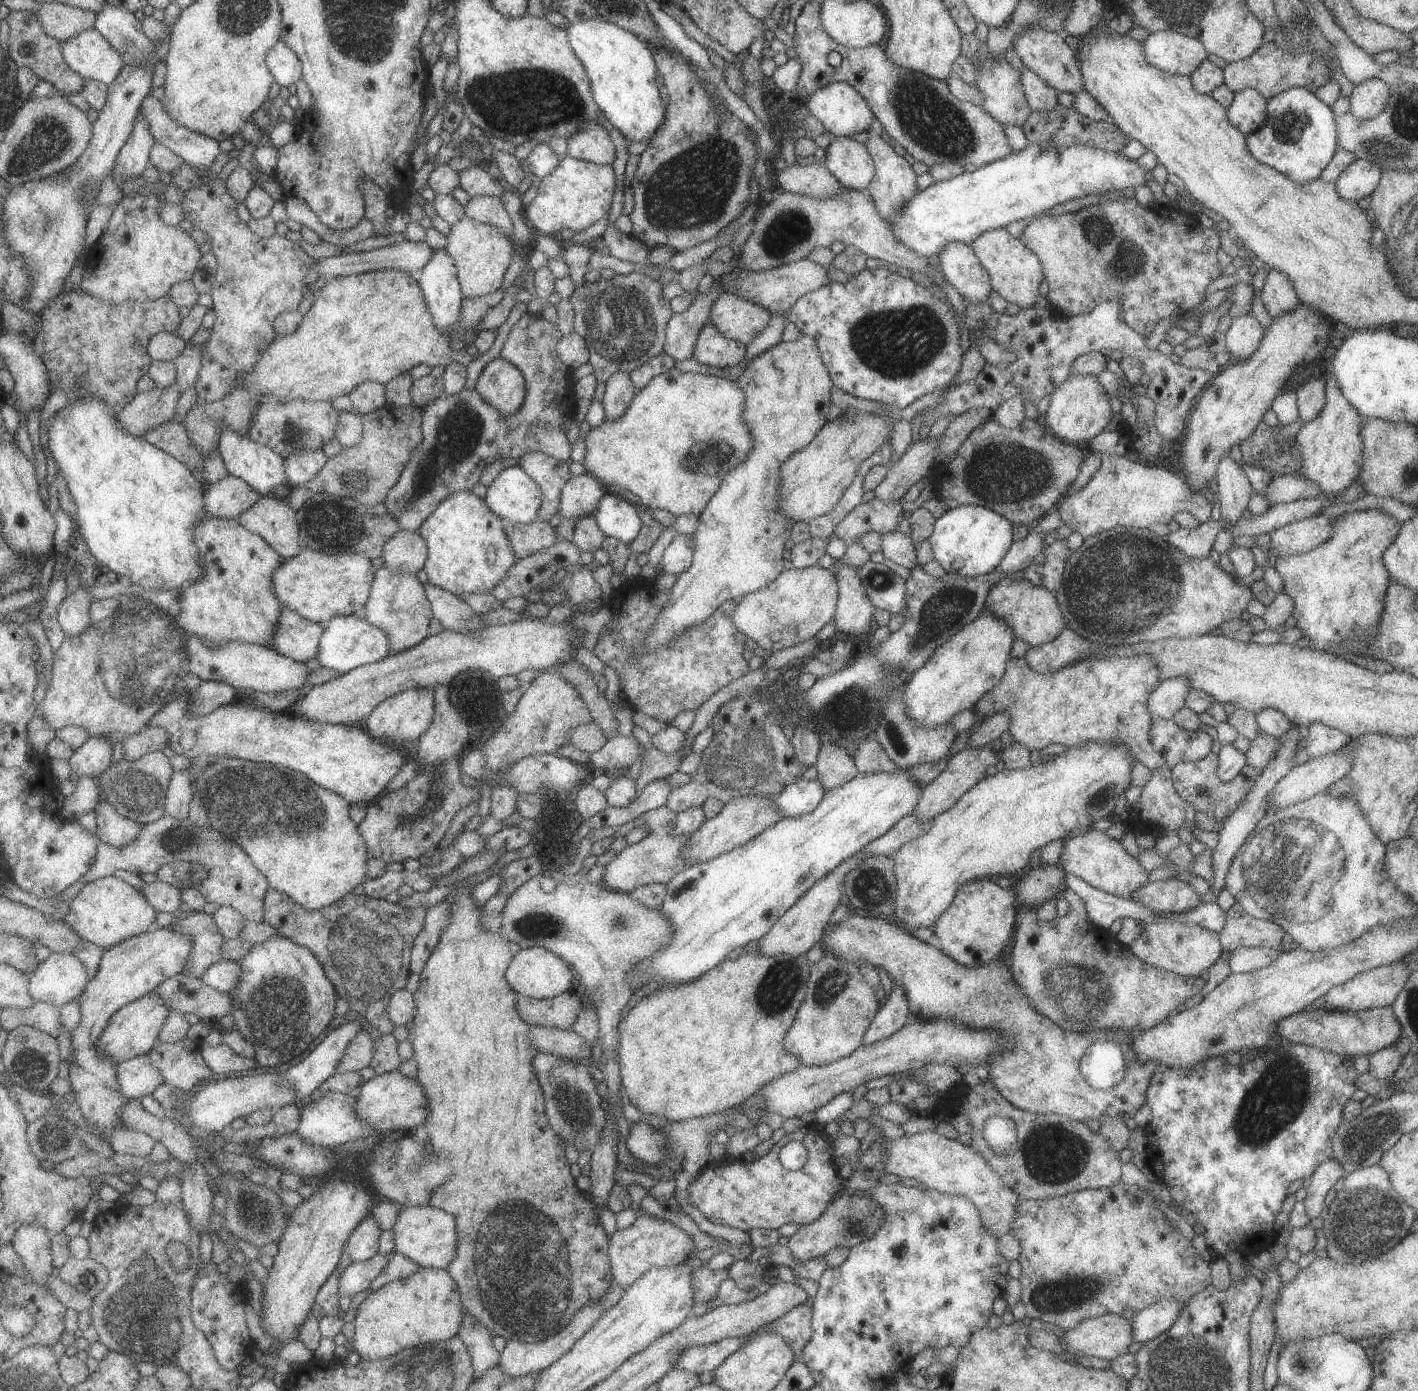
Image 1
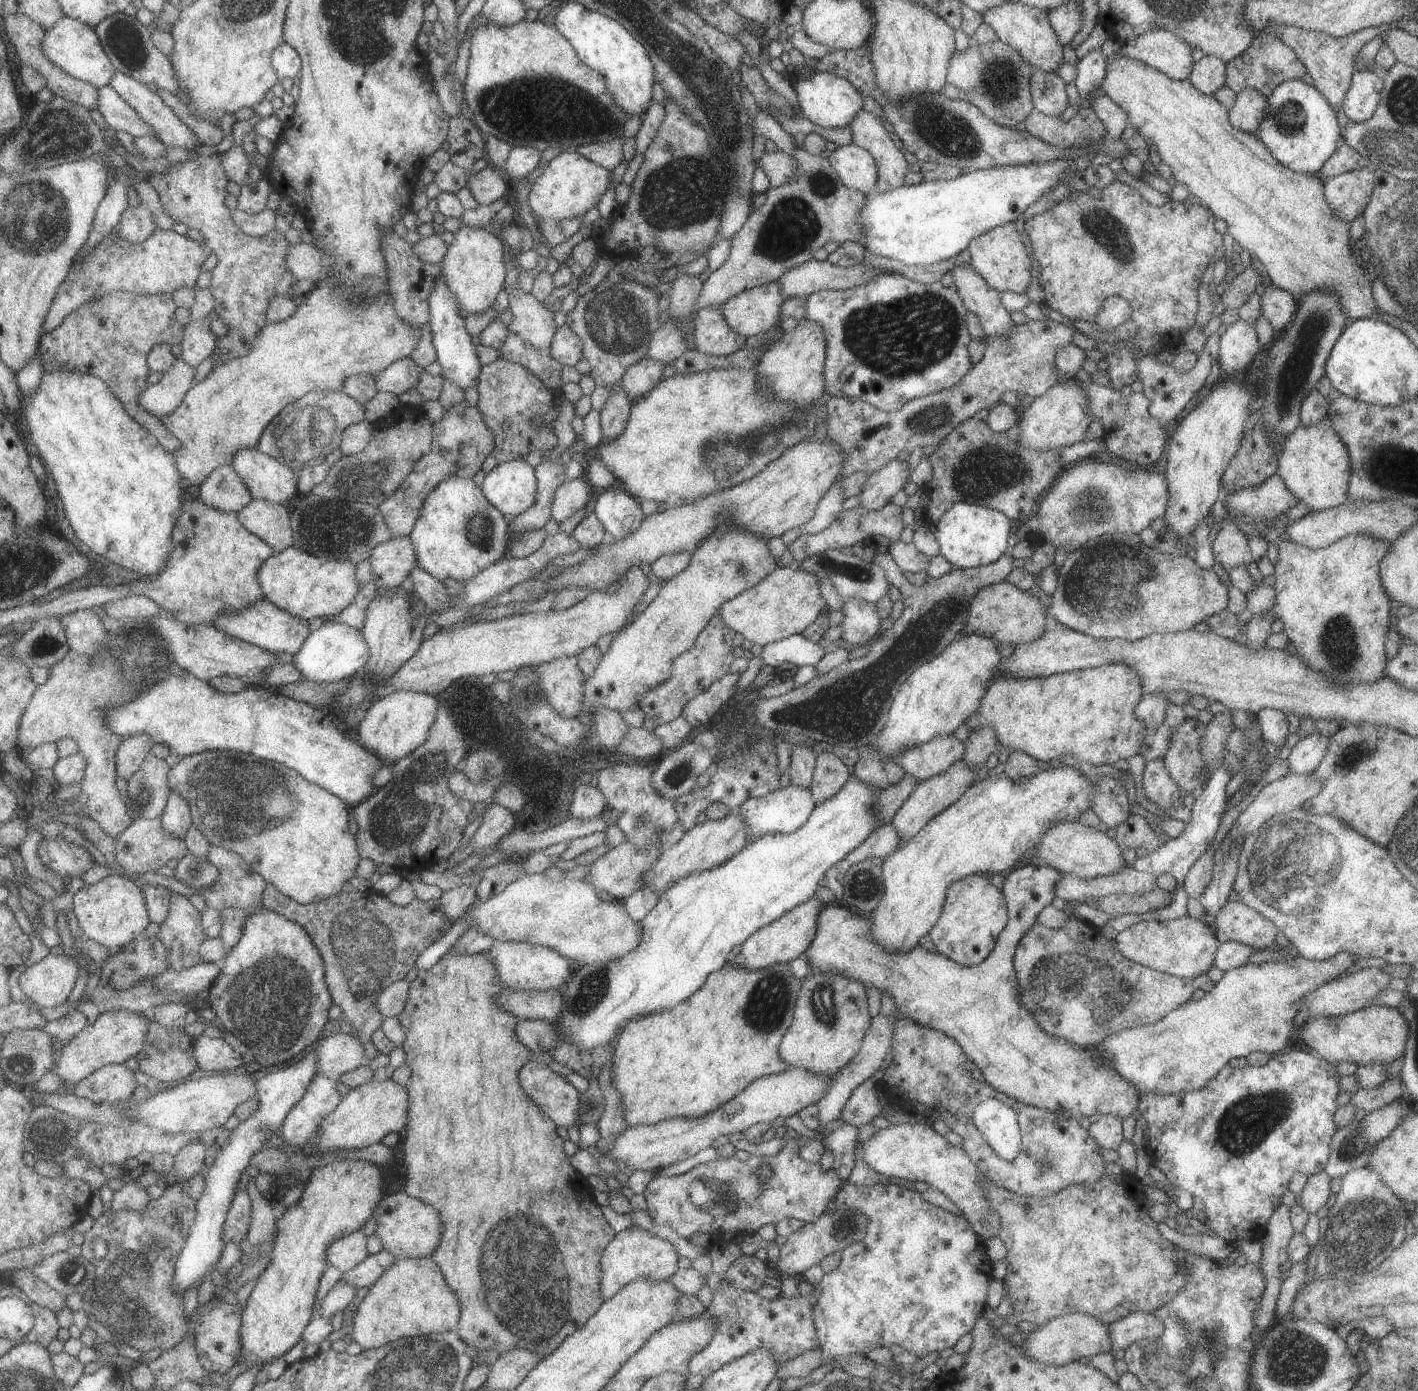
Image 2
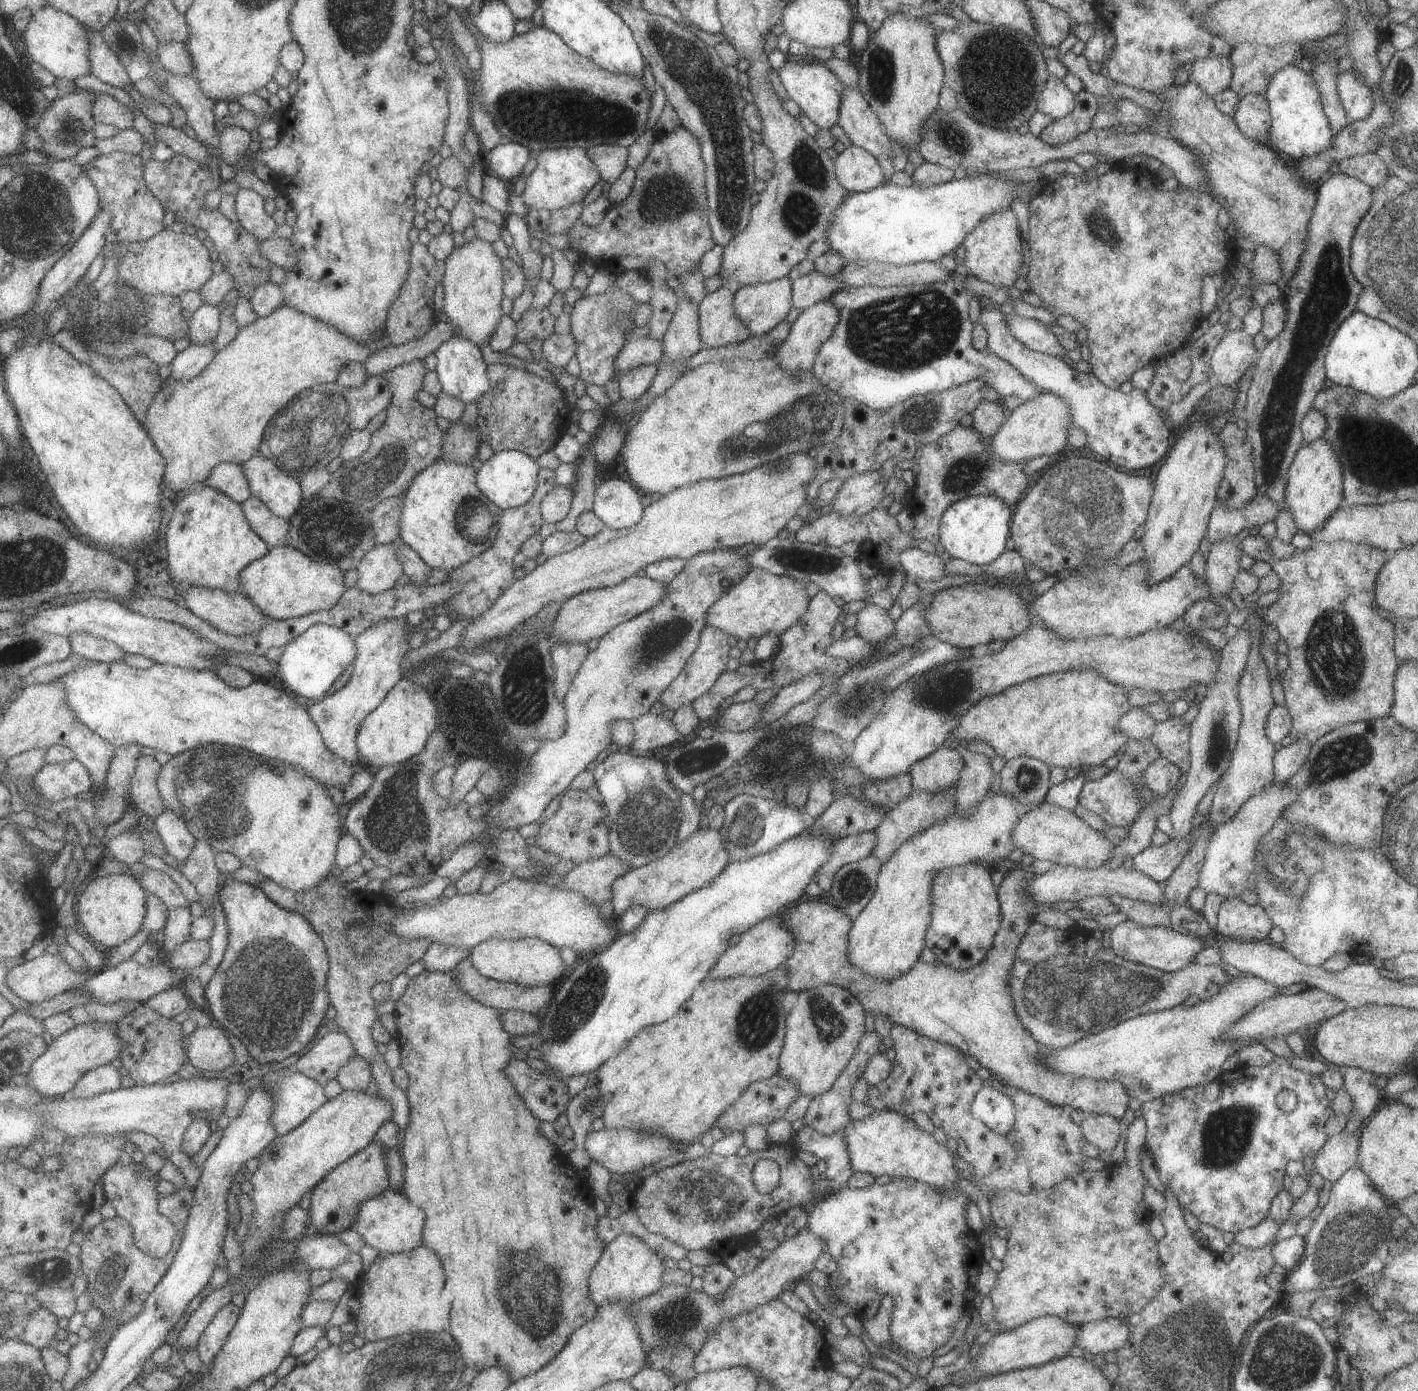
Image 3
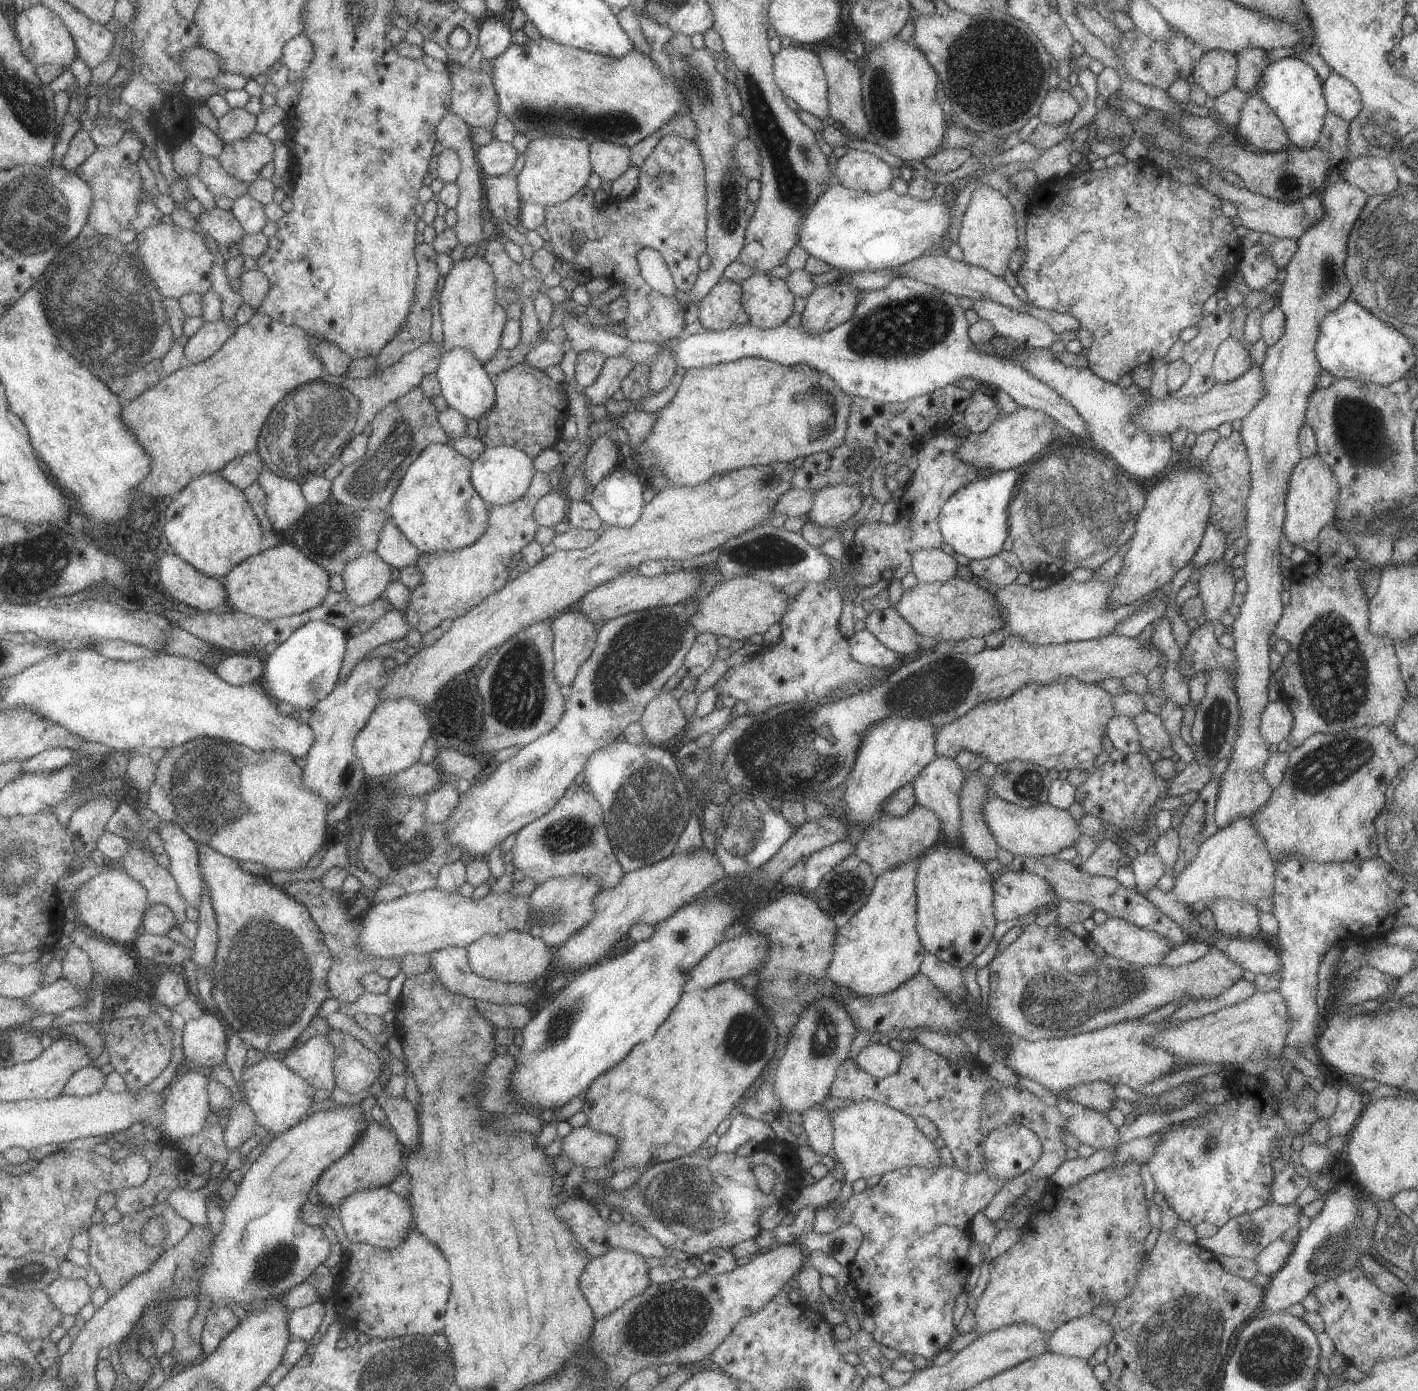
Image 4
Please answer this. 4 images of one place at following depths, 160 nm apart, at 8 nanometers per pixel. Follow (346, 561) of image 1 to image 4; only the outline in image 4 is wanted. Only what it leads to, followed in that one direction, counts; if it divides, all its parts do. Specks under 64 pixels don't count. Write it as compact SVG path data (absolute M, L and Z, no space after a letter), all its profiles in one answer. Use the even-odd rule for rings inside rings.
M281 544L260 553L258 556L249 558L236 567L227 576L227 587L231 594L230 604L234 610L246 616L271 621L278 617L299 615L322 605L324 597L331 592L329 578L330 573L325 568L306 557L294 544Z

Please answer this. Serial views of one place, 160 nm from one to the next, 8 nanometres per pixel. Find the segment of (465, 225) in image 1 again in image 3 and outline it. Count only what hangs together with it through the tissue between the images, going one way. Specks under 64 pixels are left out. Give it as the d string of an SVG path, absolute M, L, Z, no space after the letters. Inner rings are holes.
M478 236L456 247L444 260L445 275L442 284L445 288L445 305L443 312L450 318L448 322L452 324L456 337L466 337L479 347L489 342L489 338L499 325L498 321L504 315L501 307L505 297L502 261L492 243Z

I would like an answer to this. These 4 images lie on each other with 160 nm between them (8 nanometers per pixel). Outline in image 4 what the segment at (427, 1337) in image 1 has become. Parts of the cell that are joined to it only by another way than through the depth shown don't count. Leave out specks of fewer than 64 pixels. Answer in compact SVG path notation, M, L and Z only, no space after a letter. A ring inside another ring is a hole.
M412 1231L396 1248L381 1249L366 1243L353 1243L351 1250L345 1251L342 1268L346 1278L336 1280L334 1292L330 1294L335 1301L339 1319L344 1326L364 1332L370 1339L378 1337L391 1339L408 1335L428 1336L442 1332L444 1322L444 1306L450 1294L450 1276L448 1276L448 1262L444 1254L438 1250L436 1244L430 1244L428 1238Z

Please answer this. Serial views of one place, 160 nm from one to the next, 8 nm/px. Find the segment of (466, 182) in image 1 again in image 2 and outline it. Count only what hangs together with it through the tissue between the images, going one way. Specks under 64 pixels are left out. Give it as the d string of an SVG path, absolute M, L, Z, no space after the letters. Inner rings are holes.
M490 164L474 173L468 180L469 195L473 195L479 205L491 205L500 198L511 194L512 184L505 175Z

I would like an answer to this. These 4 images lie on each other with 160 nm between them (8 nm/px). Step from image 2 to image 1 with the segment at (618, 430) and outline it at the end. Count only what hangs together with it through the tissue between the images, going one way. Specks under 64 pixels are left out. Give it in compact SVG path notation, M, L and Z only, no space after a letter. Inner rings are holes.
M615 372L606 382L602 400L606 419L613 421L622 417L637 390L638 388L634 386L629 372Z

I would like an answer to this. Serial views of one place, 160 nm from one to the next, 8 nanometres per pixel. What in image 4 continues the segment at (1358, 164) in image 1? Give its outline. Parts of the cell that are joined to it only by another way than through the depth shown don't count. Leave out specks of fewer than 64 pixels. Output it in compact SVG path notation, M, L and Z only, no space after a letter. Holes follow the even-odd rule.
M1341 178L1332 186L1326 186L1319 192L1318 196L1320 196L1324 207L1323 217L1311 227L1308 227L1306 232L1296 240L1298 250L1285 268L1287 277L1282 284L1279 301L1286 317L1286 330L1284 330L1282 338L1276 344L1267 348L1265 359L1259 366L1265 388L1264 396L1242 419L1241 435L1251 460L1251 491L1246 499L1247 523L1245 526L1246 532L1244 533L1249 539L1249 544L1245 549L1246 552L1244 550L1246 560L1243 566L1247 591L1245 592L1245 601L1241 606L1240 614L1235 617L1235 621L1229 630L1235 638L1233 651L1237 658L1235 691L1239 704L1239 727L1233 753L1219 782L1220 788L1215 806L1215 821L1219 828L1229 825L1240 815L1250 816L1256 812L1268 802L1274 789L1263 773L1271 753L1268 751L1269 744L1264 740L1260 727L1262 713L1270 702L1268 699L1268 688L1270 688L1268 682L1270 682L1270 675L1273 673L1270 670L1269 654L1271 646L1268 645L1268 640L1282 618L1284 606L1280 599L1284 576L1281 573L1279 540L1283 533L1283 524L1287 515L1285 504L1289 480L1295 464L1303 459L1299 445L1299 430L1305 424L1305 412L1307 411L1309 396L1317 388L1317 380L1321 371L1321 364L1315 351L1317 338L1320 334L1321 320L1328 313L1338 310L1348 299L1354 300L1353 286L1345 273L1347 244L1350 231L1356 219L1362 214L1369 196L1364 190L1350 184L1344 178Z

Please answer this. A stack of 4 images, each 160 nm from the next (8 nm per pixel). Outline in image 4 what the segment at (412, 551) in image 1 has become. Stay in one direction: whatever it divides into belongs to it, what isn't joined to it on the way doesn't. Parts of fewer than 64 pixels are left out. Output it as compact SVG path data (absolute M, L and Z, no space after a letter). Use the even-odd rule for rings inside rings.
M376 551L364 552L346 565L342 576L345 592L358 606L374 602L385 596L386 586L390 584L392 568Z

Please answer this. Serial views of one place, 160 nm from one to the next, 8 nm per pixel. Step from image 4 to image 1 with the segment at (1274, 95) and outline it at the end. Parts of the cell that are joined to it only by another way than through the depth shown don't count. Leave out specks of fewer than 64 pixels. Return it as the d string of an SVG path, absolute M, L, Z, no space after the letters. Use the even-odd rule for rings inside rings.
M1302 87L1286 89L1267 100L1266 120L1256 132L1246 135L1246 144L1257 161L1300 184L1320 179L1322 171L1340 148L1332 107Z

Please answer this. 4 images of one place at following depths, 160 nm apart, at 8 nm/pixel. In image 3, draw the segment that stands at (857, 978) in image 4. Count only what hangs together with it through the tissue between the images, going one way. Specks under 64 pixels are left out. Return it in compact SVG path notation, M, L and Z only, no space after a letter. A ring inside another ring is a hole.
M1001 789L991 791L980 802L973 813L963 815L958 808L944 822L933 824L923 831L913 834L900 848L880 867L877 876L877 887L872 900L860 912L858 918L853 921L853 927L849 932L849 961L857 966L857 969L884 980L892 980L908 972L920 959L922 949L926 947L925 936L930 926L932 916L932 885L934 877L946 867L967 865L968 863L980 862L986 864L986 868L994 868L996 864L1004 870L1008 863L1008 854L1017 846L1012 840L1012 831L1020 817L1028 814L1034 806L1023 805L1011 794Z

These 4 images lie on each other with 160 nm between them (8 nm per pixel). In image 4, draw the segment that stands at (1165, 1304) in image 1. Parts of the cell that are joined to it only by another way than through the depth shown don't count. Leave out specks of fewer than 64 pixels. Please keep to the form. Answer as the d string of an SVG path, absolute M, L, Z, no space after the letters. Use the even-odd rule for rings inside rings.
M1084 1315L1064 1323L1050 1334L1049 1350L1067 1357L1088 1360L1100 1346L1112 1340L1112 1325L1096 1315Z

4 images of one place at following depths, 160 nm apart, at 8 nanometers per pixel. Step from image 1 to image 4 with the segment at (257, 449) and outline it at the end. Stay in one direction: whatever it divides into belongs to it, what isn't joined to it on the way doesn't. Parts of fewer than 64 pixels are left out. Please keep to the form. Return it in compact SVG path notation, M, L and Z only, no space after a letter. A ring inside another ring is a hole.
M270 468L261 472L259 483L269 496L269 515L276 530L286 532L304 516L308 510L303 490L295 479L284 478Z

